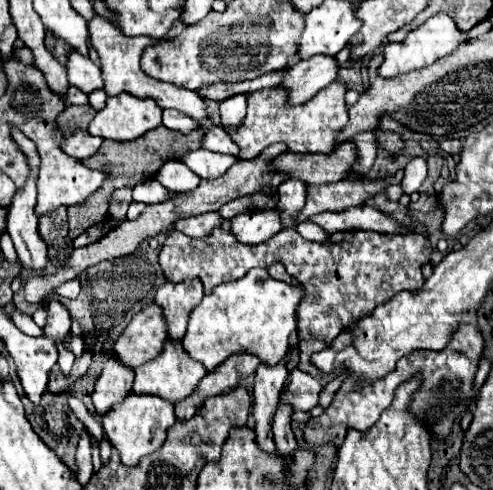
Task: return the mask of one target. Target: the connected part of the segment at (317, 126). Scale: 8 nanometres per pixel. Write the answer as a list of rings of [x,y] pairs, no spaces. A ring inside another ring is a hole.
[[[330,83],[320,89],[310,101],[298,107],[286,107],[284,91],[278,87],[262,89],[248,95],[248,113],[244,123],[238,129],[228,129],[230,139],[240,147],[238,159],[254,159],[272,143],[286,143],[294,153],[332,153],[336,143],[334,137],[348,123],[346,103],[344,103],[346,87],[342,83]]]

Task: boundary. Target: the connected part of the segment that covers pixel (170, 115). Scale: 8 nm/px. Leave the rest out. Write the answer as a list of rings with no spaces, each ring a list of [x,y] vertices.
[[[164,109],[164,121],[162,121],[164,127],[168,129],[174,129],[174,131],[180,131],[180,133],[190,133],[194,129],[198,129],[200,125],[196,123],[196,119],[192,119],[190,115],[186,113],[180,113],[176,109]]]

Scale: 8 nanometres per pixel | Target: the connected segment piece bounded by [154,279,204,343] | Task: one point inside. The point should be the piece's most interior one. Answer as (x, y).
(176, 300)

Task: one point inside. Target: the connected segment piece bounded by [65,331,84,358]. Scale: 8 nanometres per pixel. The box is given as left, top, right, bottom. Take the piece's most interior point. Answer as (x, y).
(77, 345)

